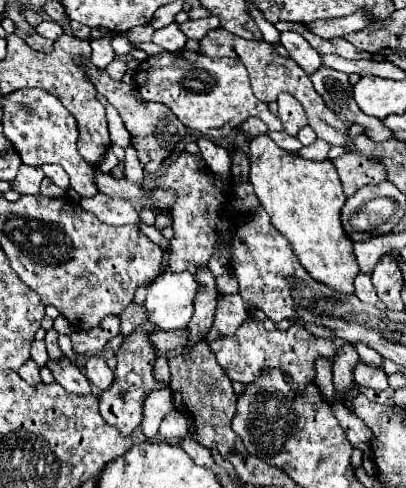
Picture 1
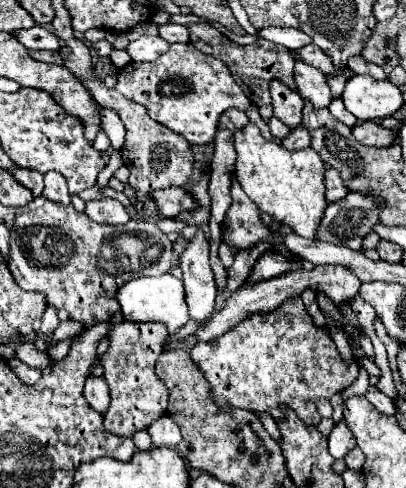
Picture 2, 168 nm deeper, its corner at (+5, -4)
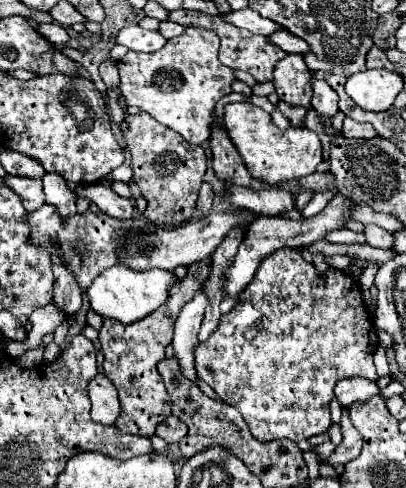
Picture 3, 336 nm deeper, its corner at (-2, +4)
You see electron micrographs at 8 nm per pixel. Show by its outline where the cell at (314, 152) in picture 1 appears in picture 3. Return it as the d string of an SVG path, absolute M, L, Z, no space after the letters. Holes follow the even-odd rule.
M279 102L277 108L279 108L279 112L291 122L293 128L303 128L303 126L305 126L303 122L305 122L305 116L307 116L309 108L297 108L297 106L289 106L289 104L285 104L285 102Z

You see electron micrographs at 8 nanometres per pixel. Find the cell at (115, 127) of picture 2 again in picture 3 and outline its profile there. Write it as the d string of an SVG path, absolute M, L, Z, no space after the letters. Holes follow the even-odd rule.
M187 28L181 36L171 38L159 52L153 54L127 52L117 62L121 76L121 92L127 106L137 106L149 112L155 120L179 132L189 144L203 144L205 140L211 138L215 104L231 92L231 84L237 80L235 72L219 62L217 52L219 52L219 36L205 28Z

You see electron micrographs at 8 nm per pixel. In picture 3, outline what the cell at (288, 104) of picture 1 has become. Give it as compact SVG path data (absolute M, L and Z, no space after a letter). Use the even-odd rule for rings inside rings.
M289 54L275 64L275 92L279 98L291 106L311 106L311 74L303 56Z

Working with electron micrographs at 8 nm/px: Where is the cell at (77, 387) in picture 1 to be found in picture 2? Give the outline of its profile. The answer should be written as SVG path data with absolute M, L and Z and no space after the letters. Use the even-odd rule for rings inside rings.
M24 342L24 344L20 344L20 346L16 348L14 356L16 356L18 360L22 360L24 364L32 366L32 368L40 368L40 370L42 370L42 368L50 366L50 358L48 358L44 352L36 350L36 346L34 346L32 342Z

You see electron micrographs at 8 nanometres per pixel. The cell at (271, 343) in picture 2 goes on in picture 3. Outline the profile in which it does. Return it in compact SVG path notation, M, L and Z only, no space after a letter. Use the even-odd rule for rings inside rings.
M283 248L261 262L255 278L241 292L235 310L223 314L219 328L195 348L195 368L199 378L207 382L223 402L243 414L257 440L289 438L301 442L331 426L329 402L335 398L333 388L339 380L353 376L377 380L373 350L377 348L378 338L373 327L357 280L333 268L327 280L321 280L315 266L307 264L299 250Z

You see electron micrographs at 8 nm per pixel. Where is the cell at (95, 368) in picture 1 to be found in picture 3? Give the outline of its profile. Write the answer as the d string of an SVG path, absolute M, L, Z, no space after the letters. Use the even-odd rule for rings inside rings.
M97 374L89 382L89 400L91 400L91 418L101 424L113 424L119 416L119 398L117 390L105 374Z

